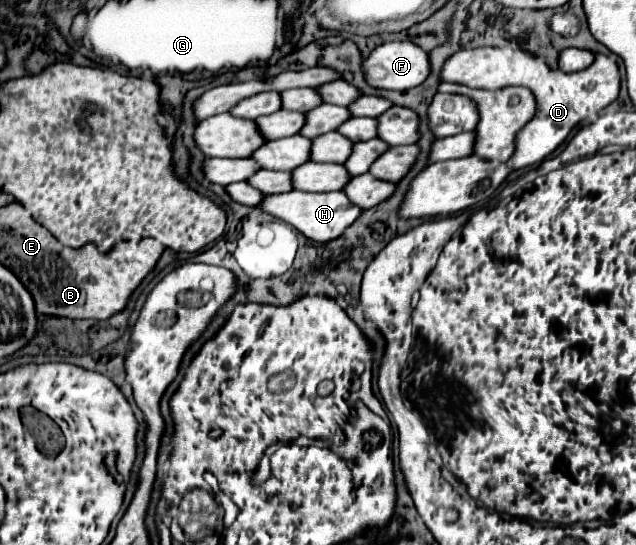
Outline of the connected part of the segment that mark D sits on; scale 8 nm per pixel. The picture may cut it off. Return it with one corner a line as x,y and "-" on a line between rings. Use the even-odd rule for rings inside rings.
515,40
505,47
480,47
454,53
444,63
442,81
462,83
474,89
502,89
517,85
532,89
538,119
526,124
516,136
516,149
512,161
508,161
514,169
524,169
548,159
580,121
608,107
616,101
620,91
620,71
612,57
596,55
596,61
588,69
576,73
552,71
544,58
524,51

